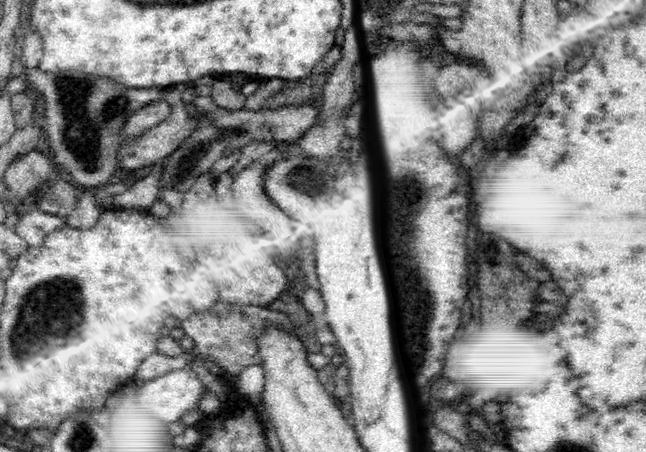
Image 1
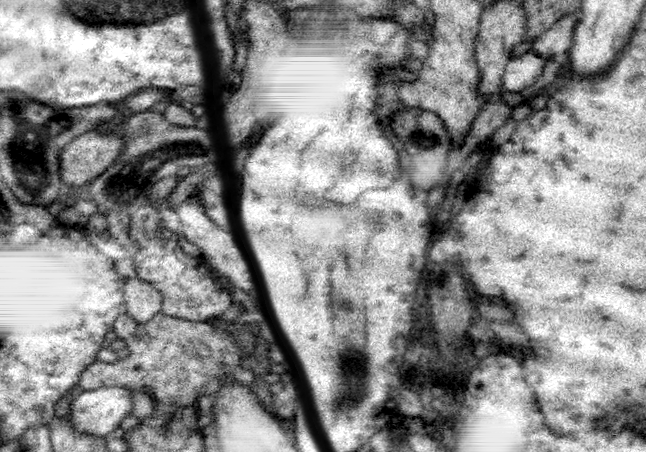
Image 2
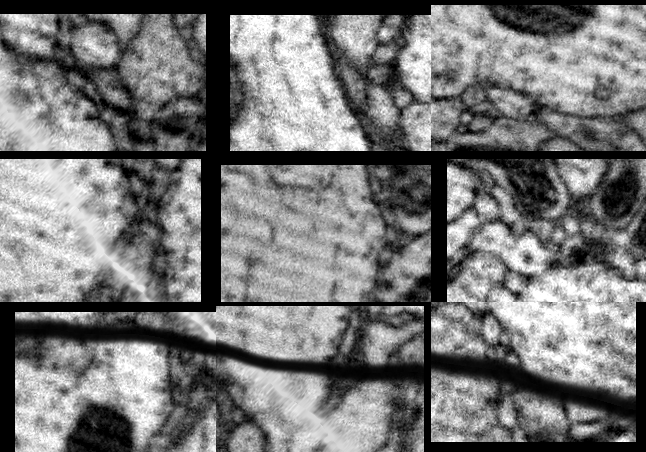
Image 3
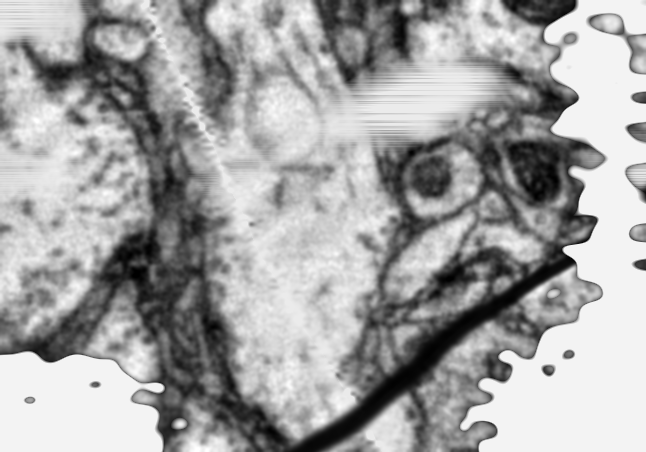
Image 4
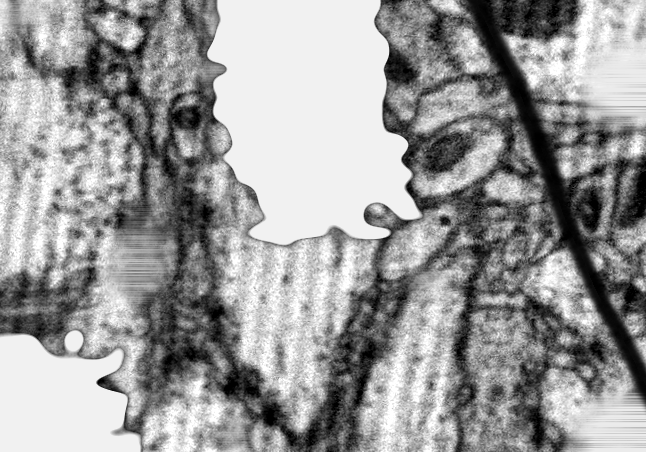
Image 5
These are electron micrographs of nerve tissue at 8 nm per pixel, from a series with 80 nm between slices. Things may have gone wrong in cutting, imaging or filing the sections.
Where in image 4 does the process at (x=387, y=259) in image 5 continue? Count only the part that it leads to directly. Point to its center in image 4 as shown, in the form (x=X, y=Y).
(x=415, y=268)

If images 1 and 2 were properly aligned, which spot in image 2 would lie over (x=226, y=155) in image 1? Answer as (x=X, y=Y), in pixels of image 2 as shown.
(x=177, y=174)

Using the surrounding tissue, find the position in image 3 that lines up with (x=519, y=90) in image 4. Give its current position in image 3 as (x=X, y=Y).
(x=508, y=97)

